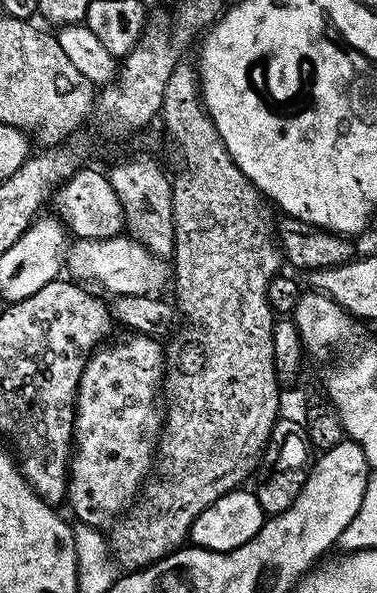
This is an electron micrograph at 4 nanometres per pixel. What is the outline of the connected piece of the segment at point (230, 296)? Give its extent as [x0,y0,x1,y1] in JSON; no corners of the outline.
[107,65,283,569]

